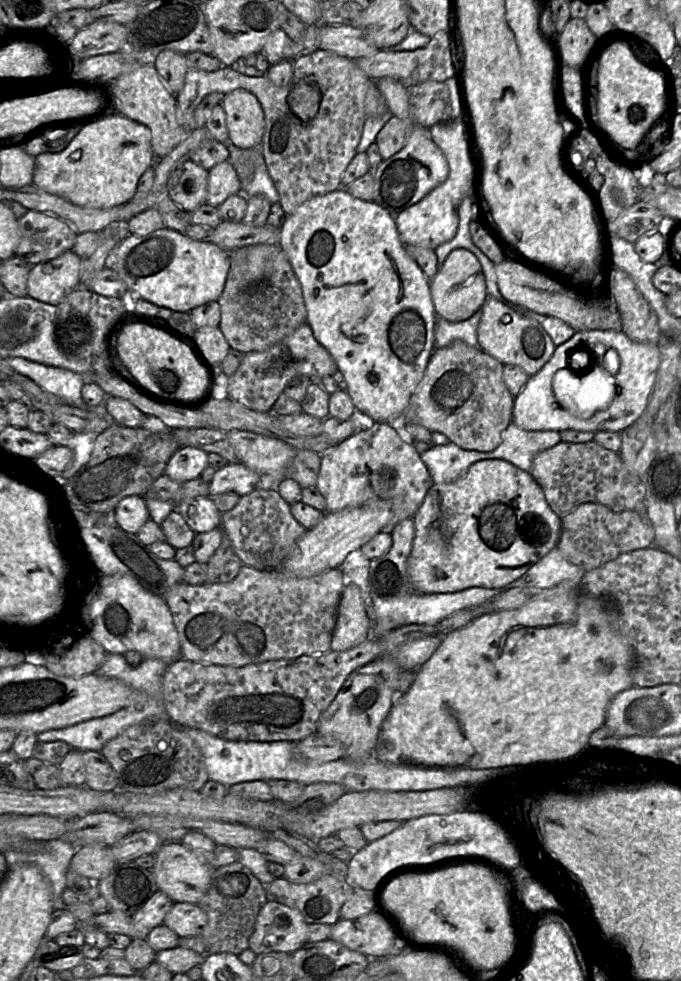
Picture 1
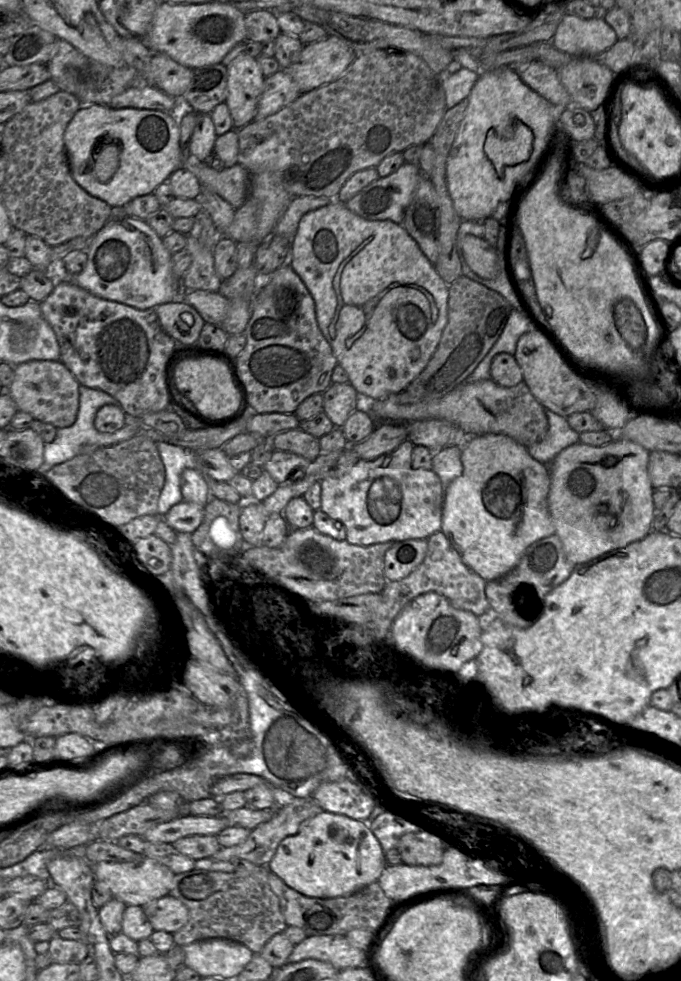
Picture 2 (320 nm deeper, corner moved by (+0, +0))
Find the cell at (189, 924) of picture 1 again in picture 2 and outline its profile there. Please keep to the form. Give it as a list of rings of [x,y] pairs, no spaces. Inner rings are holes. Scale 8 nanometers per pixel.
[[[171,895],[154,900],[143,906],[143,909],[155,931],[174,934],[189,920],[188,908]]]

